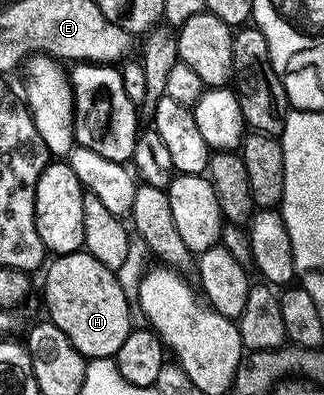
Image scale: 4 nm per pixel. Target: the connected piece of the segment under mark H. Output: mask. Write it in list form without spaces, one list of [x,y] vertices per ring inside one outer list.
[[[78,249],[73,254],[53,257],[43,274],[47,321],[62,328],[66,340],[78,348],[85,360],[115,358],[118,348],[122,348],[122,340],[134,329],[128,308],[130,301],[119,284],[117,271],[106,268],[102,260],[94,260],[94,256]]]

